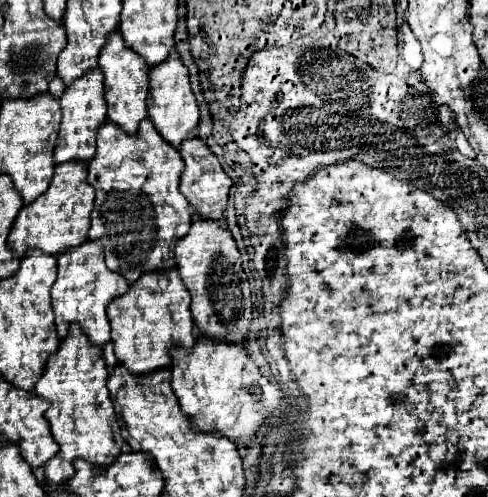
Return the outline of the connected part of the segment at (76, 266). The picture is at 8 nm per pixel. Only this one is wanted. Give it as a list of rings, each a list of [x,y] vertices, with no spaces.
[[[83,244],[83,248],[71,248],[71,252],[63,252],[63,256],[57,256],[59,274],[51,288],[53,298],[53,310],[55,310],[55,324],[59,338],[65,338],[71,324],[79,324],[83,332],[89,336],[89,340],[97,346],[103,346],[109,340],[111,328],[107,318],[107,304],[125,294],[129,284],[119,276],[117,272],[111,272],[105,266],[105,254],[99,244]]]

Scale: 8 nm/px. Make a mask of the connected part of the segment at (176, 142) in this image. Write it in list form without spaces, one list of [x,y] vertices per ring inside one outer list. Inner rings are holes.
[[[171,50],[171,56],[159,64],[159,68],[151,68],[149,72],[149,102],[147,102],[149,118],[153,120],[159,134],[175,148],[181,146],[181,142],[191,136],[199,124],[199,108],[195,102],[195,96],[189,86],[189,70],[181,62],[181,56],[177,50]]]

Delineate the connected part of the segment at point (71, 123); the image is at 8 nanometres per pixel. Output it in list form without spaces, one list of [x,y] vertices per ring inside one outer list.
[[[95,68],[95,72],[87,72],[83,80],[75,80],[75,84],[69,84],[59,100],[61,100],[63,120],[61,120],[55,154],[53,154],[55,162],[57,164],[69,162],[69,160],[89,162],[91,156],[95,154],[97,130],[107,118],[107,106],[103,100],[103,72],[99,72],[99,68]]]

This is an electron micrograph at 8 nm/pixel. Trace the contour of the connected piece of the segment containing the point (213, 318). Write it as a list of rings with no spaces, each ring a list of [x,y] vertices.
[[[195,214],[191,218],[191,228],[187,232],[187,236],[183,236],[183,240],[179,240],[177,248],[175,248],[175,260],[177,260],[177,270],[187,286],[187,290],[191,292],[191,314],[193,320],[197,324],[197,330],[201,334],[213,336],[213,338],[223,338],[227,342],[231,342],[231,334],[239,334],[243,338],[243,334],[247,332],[247,322],[243,318],[251,316],[251,288],[249,288],[249,280],[247,274],[241,268],[241,254],[237,250],[237,244],[231,236],[231,232],[223,226],[223,224],[215,224],[215,220],[195,220]]]

